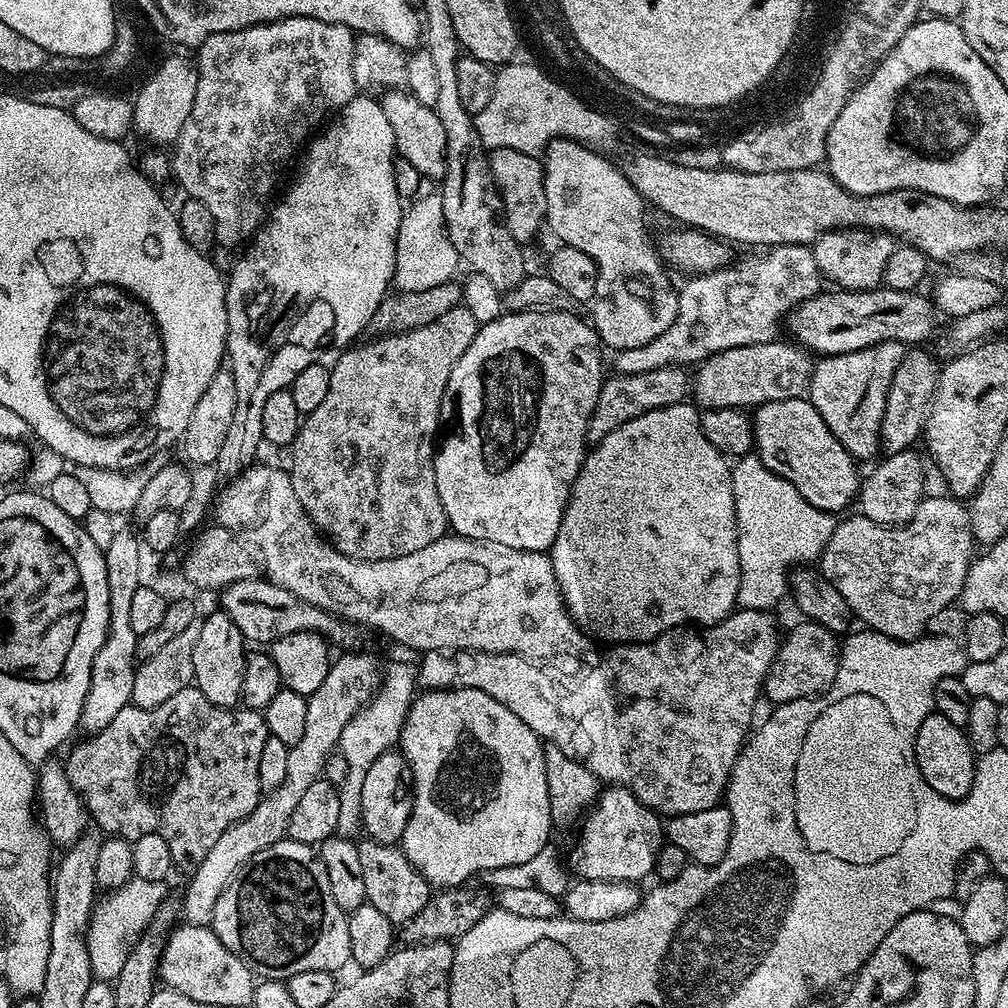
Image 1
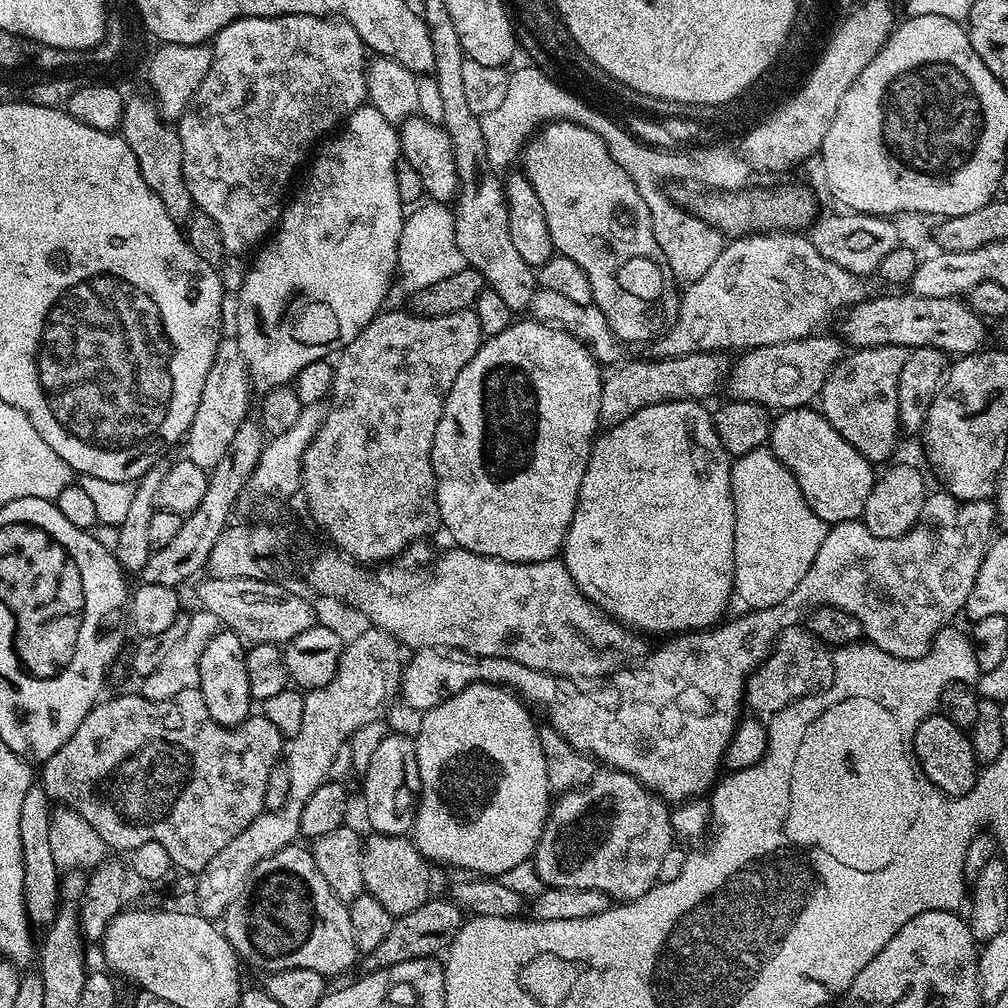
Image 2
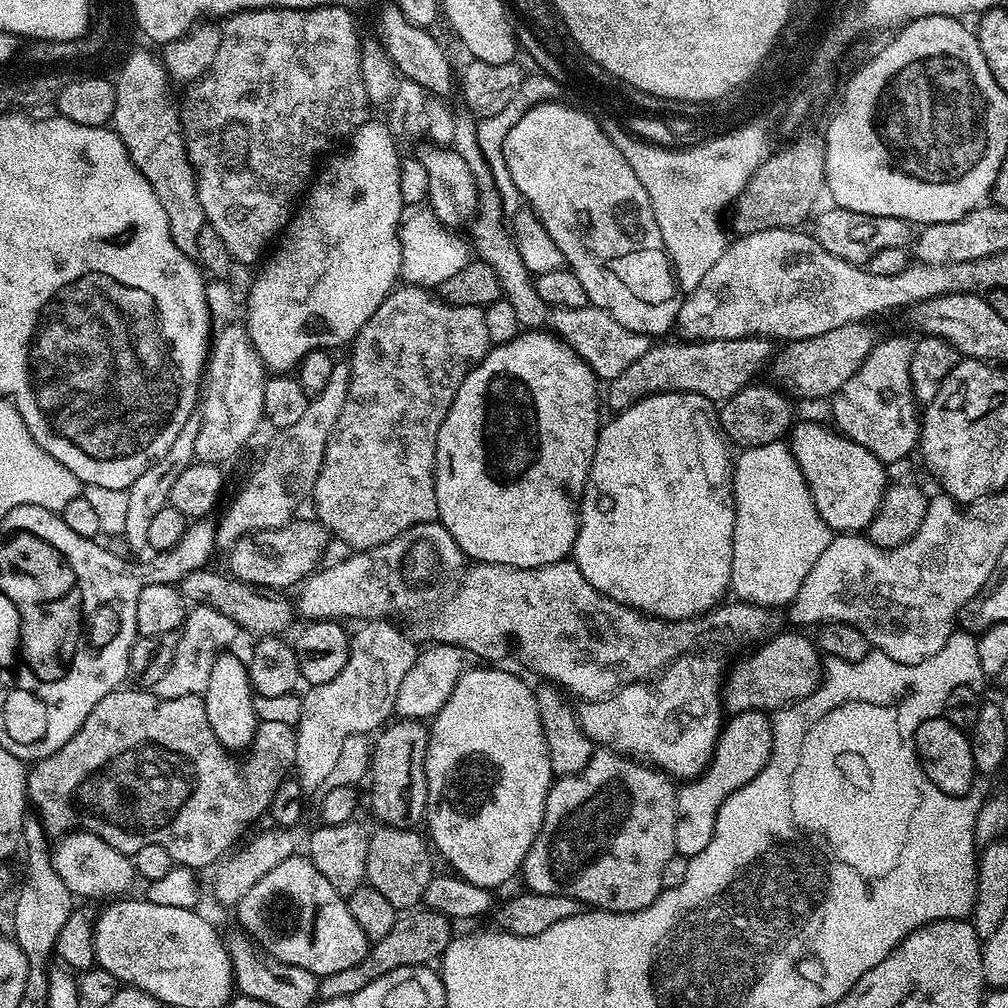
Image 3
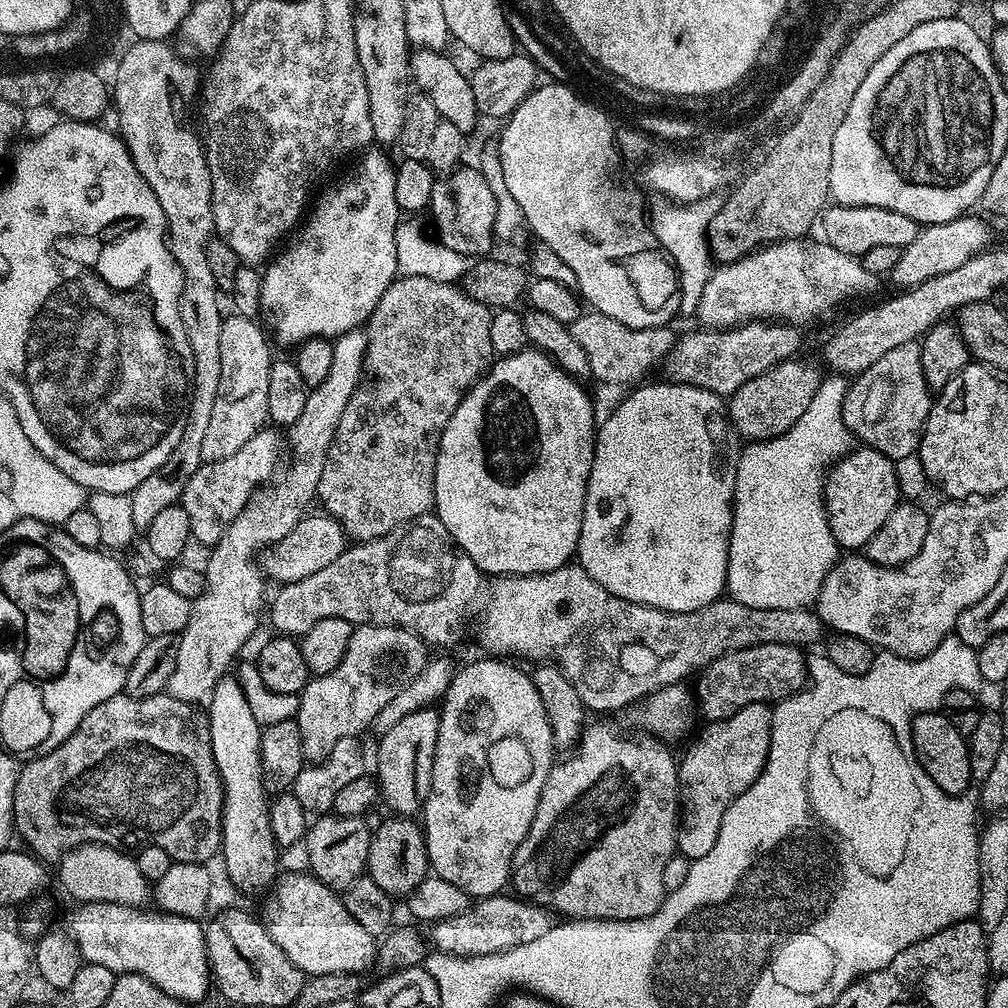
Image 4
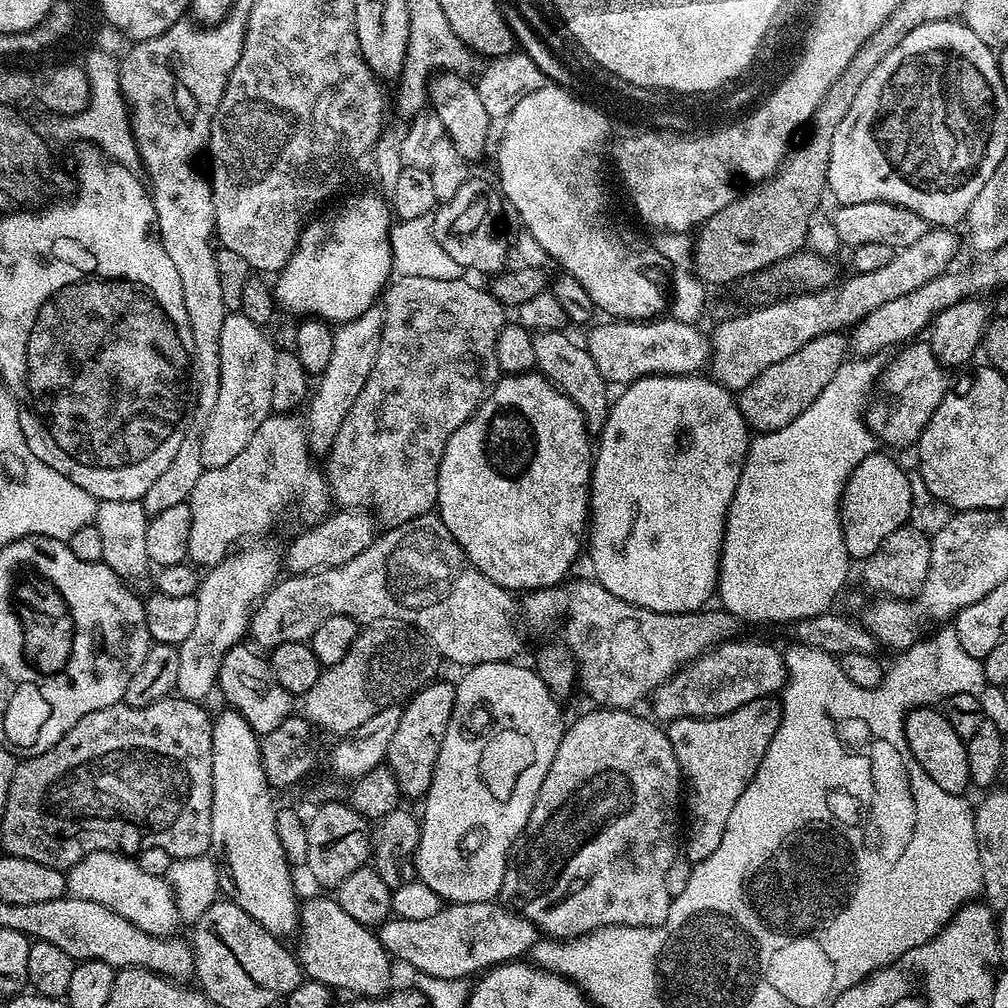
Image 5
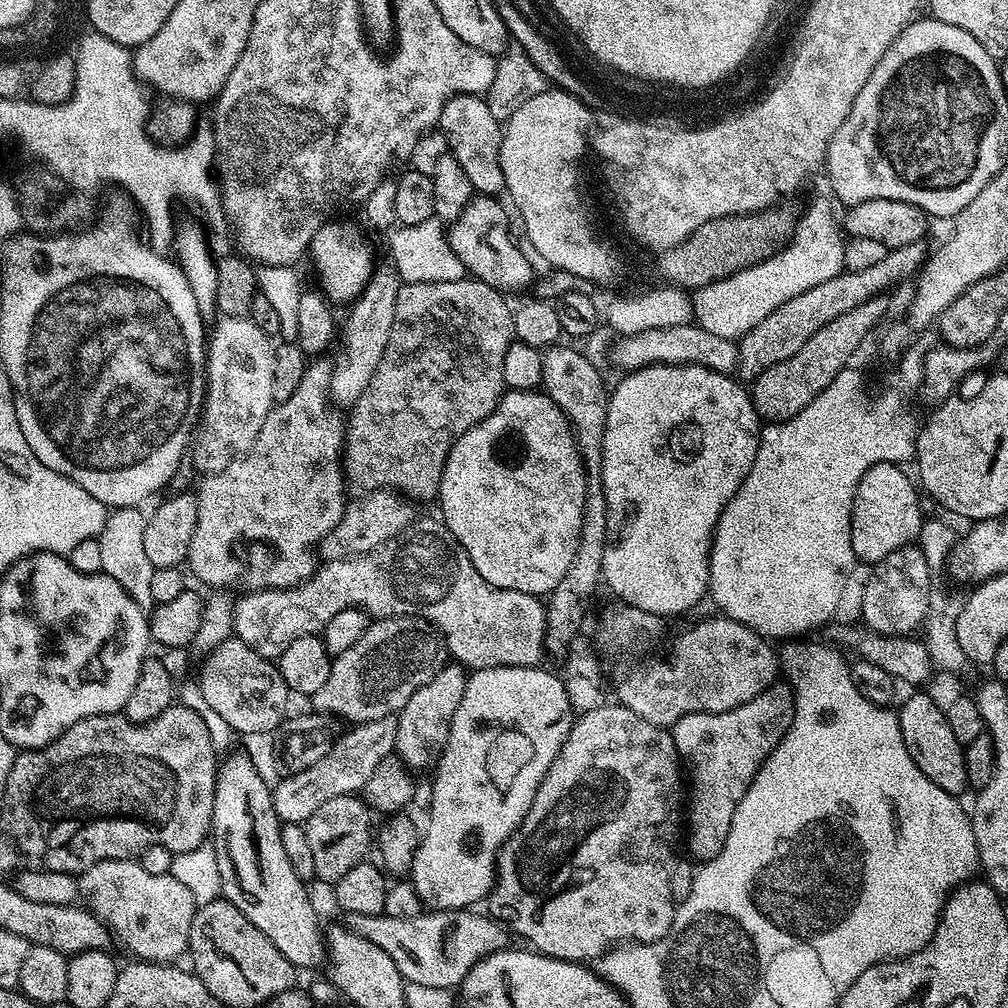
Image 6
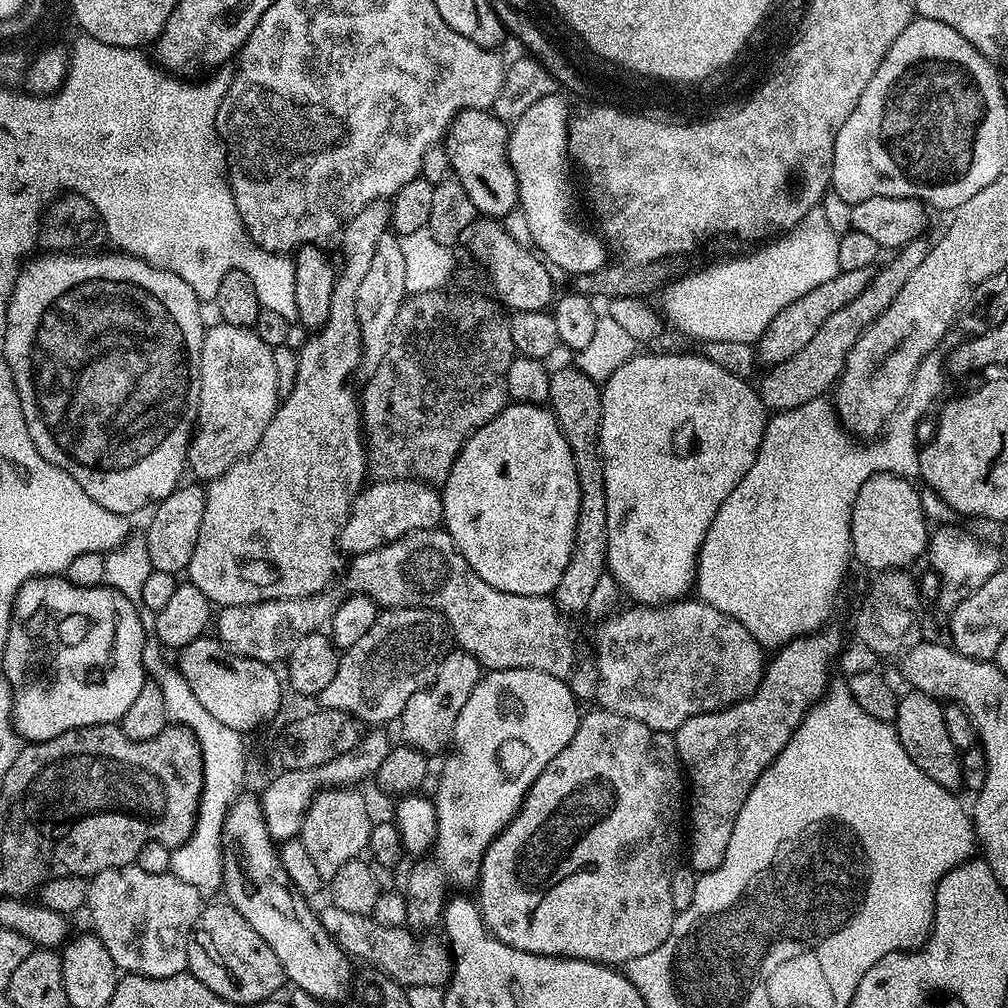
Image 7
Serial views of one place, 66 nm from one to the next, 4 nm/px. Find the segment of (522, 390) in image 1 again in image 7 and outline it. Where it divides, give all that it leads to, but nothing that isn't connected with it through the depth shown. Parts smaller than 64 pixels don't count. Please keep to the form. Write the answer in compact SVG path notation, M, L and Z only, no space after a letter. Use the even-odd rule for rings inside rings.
M512 402L505 406L493 420L486 422L486 426L477 430L464 443L462 451L457 454L454 466L442 486L442 499L444 502L443 527L466 558L466 562L470 562L474 574L482 578L482 582L490 582L490 586L506 594L551 597L555 593L558 582L562 582L562 574L566 571L566 562L570 562L570 554L574 550L574 530L578 526L580 487L578 486L578 470L574 466L574 454L570 454L570 446L558 426L556 415L552 413L551 407Z

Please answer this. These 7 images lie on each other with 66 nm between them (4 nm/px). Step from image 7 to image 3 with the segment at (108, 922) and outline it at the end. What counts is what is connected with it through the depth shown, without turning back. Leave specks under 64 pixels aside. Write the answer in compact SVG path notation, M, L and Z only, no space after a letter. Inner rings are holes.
M77 830L59 837L52 848L52 861L54 870L58 870L58 878L66 882L66 886L76 898L80 896L116 898L127 893L124 891L131 886L132 880L137 879L133 861L125 853L114 850L110 842L106 842L93 832Z

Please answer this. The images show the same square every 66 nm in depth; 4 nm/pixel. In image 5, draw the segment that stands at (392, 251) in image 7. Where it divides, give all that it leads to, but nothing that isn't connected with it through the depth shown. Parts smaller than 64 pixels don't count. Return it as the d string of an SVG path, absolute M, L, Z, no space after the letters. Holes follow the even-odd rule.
M373 306L367 308L358 318L347 320L345 324L335 329L334 351L330 362L326 365L324 373L315 381L314 391L306 404L308 450L317 457L327 457L338 434L338 426L346 422L346 414L350 414L350 406L354 406L354 398L358 398L362 386L366 386L366 378L370 378L370 370L374 370L374 358L378 358L380 331L383 325L383 307Z

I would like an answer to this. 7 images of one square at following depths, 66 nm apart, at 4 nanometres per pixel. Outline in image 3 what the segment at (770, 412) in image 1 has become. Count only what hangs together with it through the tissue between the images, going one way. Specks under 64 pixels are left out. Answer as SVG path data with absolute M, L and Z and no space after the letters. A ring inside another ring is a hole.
M797 423L790 432L790 447L792 457L798 462L802 474L808 483L808 489L812 495L814 506L826 522L826 526L836 534L860 534L867 530L872 520L880 512L880 506L884 503L884 493L889 487L890 479L886 473L885 464L880 461L866 446L858 446L858 442L840 435L839 431L831 427L823 428L820 424Z

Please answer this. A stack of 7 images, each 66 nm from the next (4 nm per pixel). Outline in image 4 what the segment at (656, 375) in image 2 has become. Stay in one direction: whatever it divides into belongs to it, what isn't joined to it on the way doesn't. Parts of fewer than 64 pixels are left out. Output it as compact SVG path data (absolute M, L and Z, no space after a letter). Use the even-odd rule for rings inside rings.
M751 320L736 328L699 331L688 332L677 339L668 352L662 371L673 384L693 384L722 398L732 396L734 390L750 382L750 378L758 378L758 374L770 371L784 360L793 359L800 348L801 329L795 324Z

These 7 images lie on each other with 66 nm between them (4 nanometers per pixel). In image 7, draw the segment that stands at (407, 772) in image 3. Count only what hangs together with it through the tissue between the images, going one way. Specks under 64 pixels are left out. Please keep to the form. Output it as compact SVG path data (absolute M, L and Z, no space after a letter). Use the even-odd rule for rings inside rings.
M445 651L444 659L438 666L438 674L432 679L432 683L427 688L418 690L418 694L413 694L410 702L406 702L406 710L402 710L398 727L404 735L401 736L403 743L425 754L440 751L443 753L452 743L458 714L462 714L462 706L466 706L470 694L474 694L474 686L478 686L481 675L480 663L469 652Z

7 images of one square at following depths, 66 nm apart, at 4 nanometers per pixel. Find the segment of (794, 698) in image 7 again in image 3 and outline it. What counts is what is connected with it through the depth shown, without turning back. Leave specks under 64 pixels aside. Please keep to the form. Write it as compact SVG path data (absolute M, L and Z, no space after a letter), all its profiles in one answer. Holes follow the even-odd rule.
M737 712L732 721L720 729L720 736L712 751L704 773L694 780L681 783L676 789L676 825L674 846L677 856L694 857L706 850L710 838L714 838L714 826L718 822L718 810L722 802L734 794L746 782L760 773L772 753L772 722L764 712Z

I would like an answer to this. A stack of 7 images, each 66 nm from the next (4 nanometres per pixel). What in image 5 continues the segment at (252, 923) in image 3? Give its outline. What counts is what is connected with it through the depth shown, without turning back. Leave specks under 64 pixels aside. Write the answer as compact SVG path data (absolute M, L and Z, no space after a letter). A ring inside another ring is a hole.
M320 896L300 904L298 959L303 975L356 998L379 998L393 987L390 953L373 929L362 926L338 906L335 898Z

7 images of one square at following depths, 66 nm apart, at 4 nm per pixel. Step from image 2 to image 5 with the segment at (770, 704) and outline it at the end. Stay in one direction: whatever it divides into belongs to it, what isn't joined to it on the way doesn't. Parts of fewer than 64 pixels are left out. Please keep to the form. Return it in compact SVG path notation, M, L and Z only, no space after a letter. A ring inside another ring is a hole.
M733 638L723 644L716 645L710 651L704 652L696 660L691 660L675 672L664 684L659 684L650 697L652 703L651 715L660 722L680 720L684 716L711 718L725 716L738 706L746 706L746 702L754 702L754 698L776 696L788 683L788 668L784 665L784 653L772 644L755 644L752 640Z

